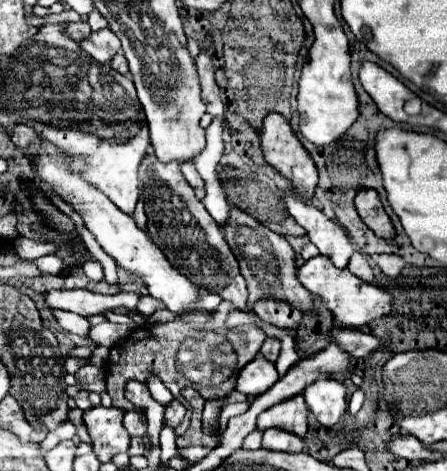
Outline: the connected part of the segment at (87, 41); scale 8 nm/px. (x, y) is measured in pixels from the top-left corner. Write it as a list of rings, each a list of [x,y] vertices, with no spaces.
[[[105,28],[105,30],[97,30],[97,32],[91,32],[87,38],[79,40],[79,46],[91,54],[95,60],[99,60],[101,64],[107,64],[115,54],[117,50],[121,48],[117,36]]]

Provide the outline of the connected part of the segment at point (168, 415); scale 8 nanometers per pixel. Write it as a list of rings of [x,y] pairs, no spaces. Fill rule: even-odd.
[[[175,400],[175,402],[167,408],[167,412],[165,412],[165,424],[171,426],[171,428],[177,428],[177,424],[179,424],[181,418],[183,418],[183,414],[185,414],[185,408]]]

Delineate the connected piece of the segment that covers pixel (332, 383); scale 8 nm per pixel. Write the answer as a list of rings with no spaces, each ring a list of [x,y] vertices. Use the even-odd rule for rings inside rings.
[[[319,376],[307,390],[305,390],[305,402],[309,406],[309,410],[315,414],[315,418],[327,426],[327,428],[333,428],[341,418],[343,414],[347,412],[347,388],[343,384],[343,380],[333,380],[331,376]]]

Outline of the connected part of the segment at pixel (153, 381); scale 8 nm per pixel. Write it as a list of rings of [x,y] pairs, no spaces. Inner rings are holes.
[[[151,374],[151,376],[149,376],[149,380],[147,380],[147,388],[149,388],[149,392],[151,392],[153,400],[157,400],[161,406],[167,406],[167,404],[171,404],[171,402],[173,402],[171,392],[165,388],[165,384],[163,384],[155,374]]]

